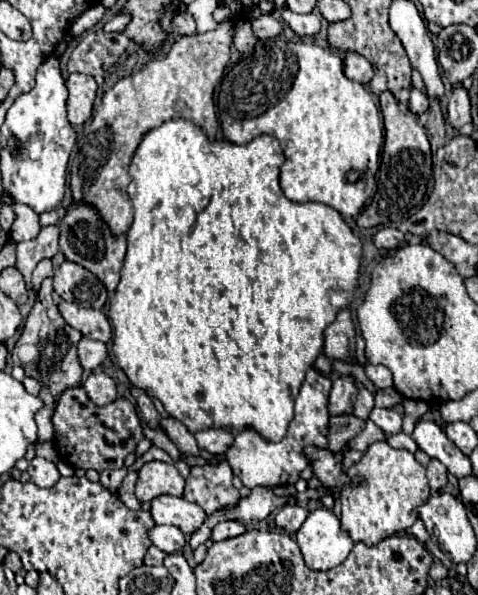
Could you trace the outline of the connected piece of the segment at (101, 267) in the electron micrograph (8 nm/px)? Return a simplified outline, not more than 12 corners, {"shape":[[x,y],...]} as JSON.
{"shape":[[71,204],[59,224],[67,260],[93,272],[109,296],[119,284],[125,236],[95,208]]}

